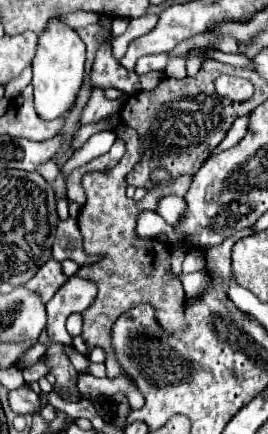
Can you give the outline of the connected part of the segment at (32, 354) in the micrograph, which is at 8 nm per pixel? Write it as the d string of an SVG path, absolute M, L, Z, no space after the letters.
M36 343L32 349L28 349L20 359L18 359L18 367L20 369L24 369L28 363L36 363L38 359L40 359L40 355L44 355L44 349L42 349L42 345L40 343Z

